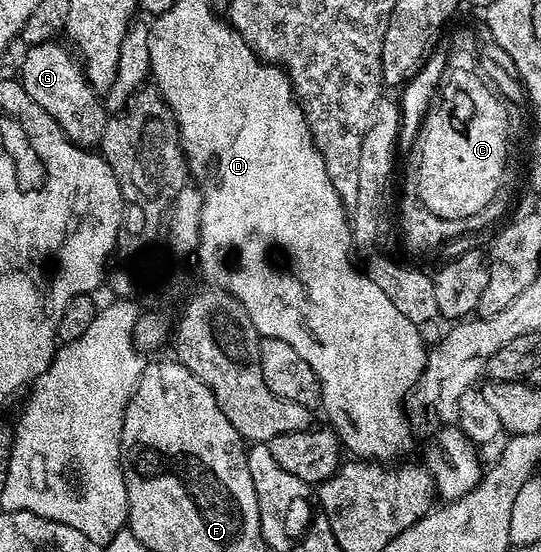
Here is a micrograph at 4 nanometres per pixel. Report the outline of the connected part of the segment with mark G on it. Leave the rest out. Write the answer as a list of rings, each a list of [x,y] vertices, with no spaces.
[[[59,42],[33,44],[26,49],[23,65],[19,68],[17,79],[23,85],[25,94],[61,126],[61,130],[71,141],[81,148],[94,149],[101,142],[101,134],[105,134],[105,126],[109,112],[103,109],[99,101],[100,93],[91,87],[76,53],[70,47],[62,48]]]

